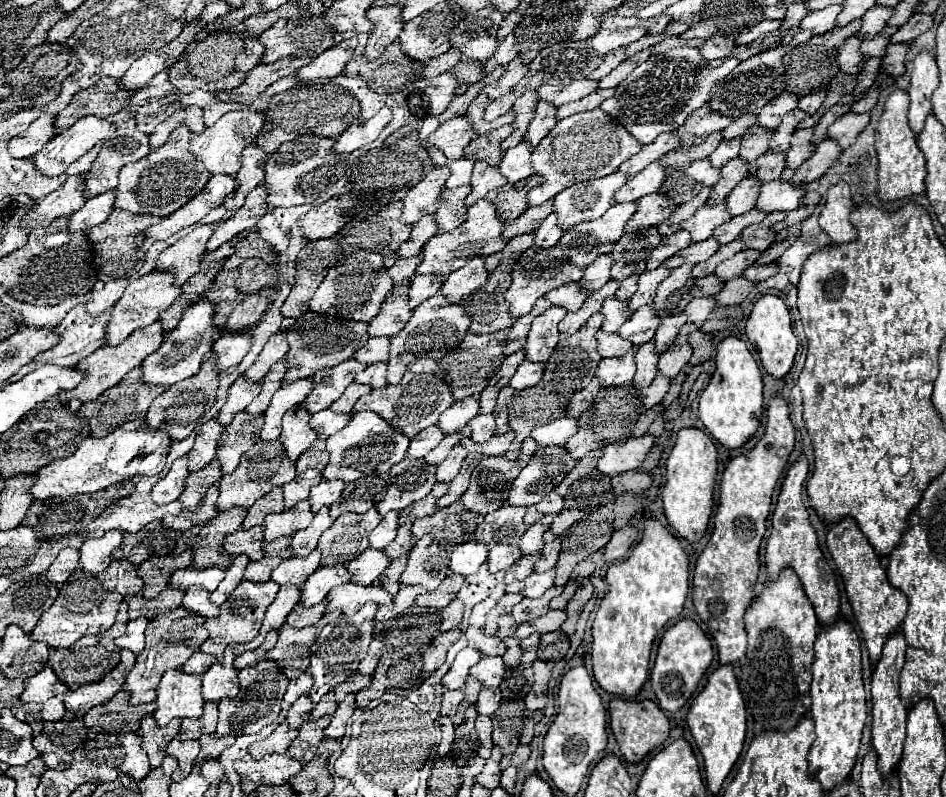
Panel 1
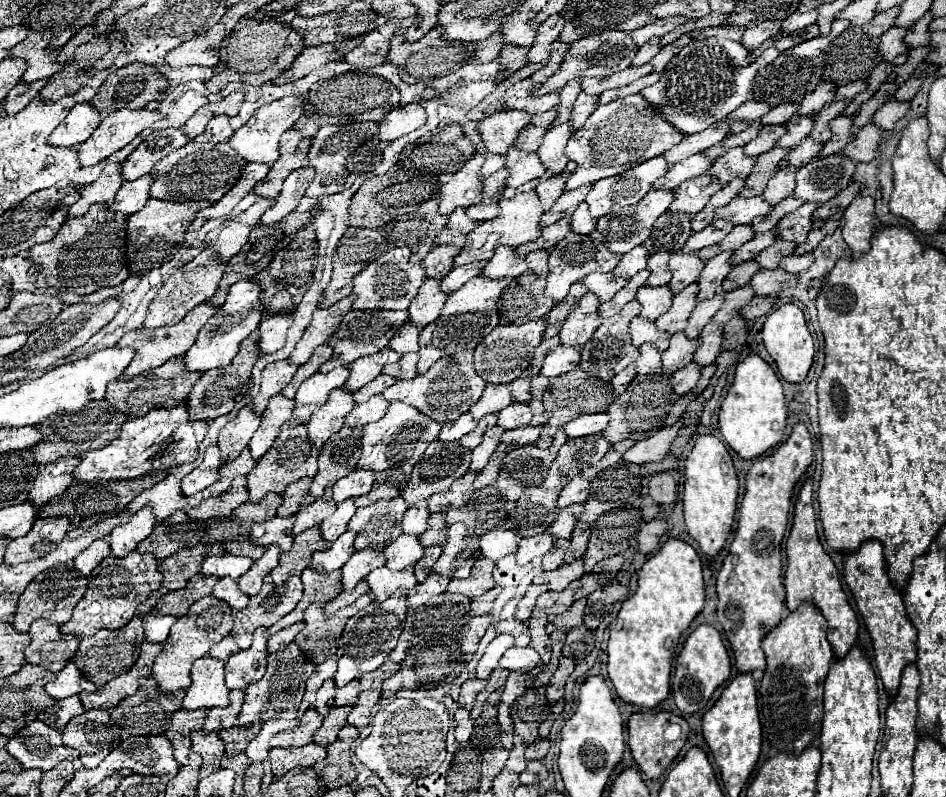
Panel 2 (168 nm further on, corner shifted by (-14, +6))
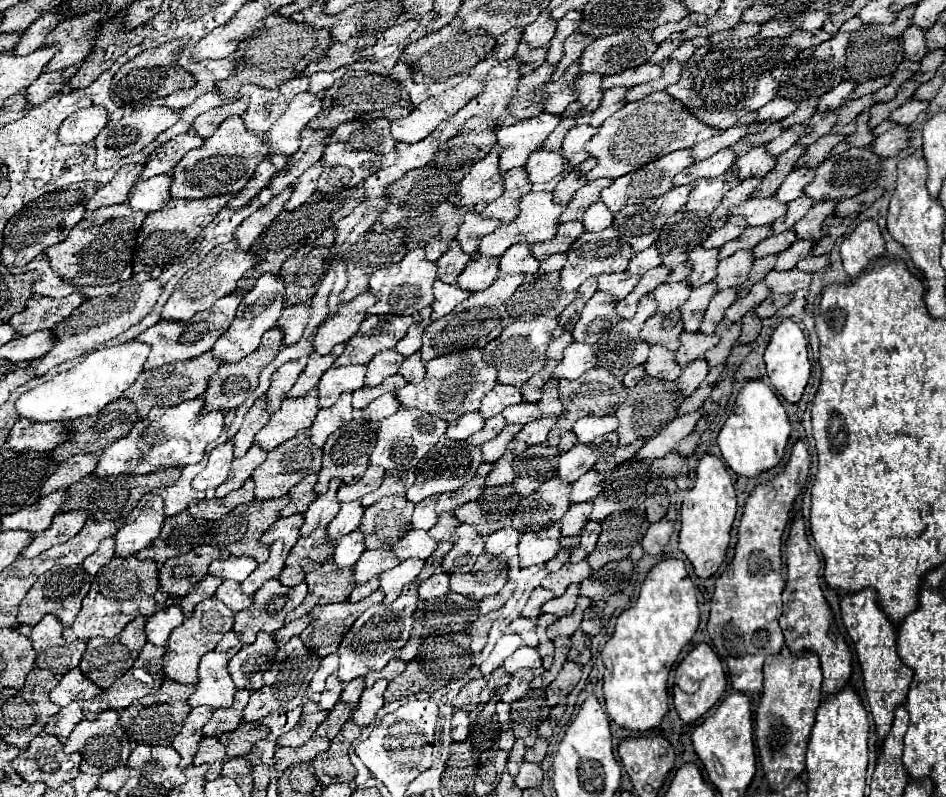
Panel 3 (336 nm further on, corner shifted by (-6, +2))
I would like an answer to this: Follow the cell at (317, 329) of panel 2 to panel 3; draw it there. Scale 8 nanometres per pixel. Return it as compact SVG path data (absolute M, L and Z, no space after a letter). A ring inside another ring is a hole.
M362 293L356 299L352 299L350 303L342 303L338 313L330 315L318 327L318 331L312 339L314 351L318 351L320 355L326 355L326 353L330 353L330 349L334 345L346 343L358 331L360 321L366 317L366 309L374 303L376 303L376 297L372 297L370 293Z

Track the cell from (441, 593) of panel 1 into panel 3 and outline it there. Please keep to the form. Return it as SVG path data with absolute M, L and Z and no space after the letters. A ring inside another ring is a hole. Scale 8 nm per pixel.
M480 555L470 573L450 575L450 591L466 593L466 597L480 601L488 595L498 593L506 585L506 559Z

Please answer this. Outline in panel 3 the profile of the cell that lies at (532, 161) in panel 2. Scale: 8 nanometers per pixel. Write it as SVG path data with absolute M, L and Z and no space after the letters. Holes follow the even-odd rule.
M536 151L532 157L528 157L528 163L524 165L528 171L530 183L546 183L554 179L556 175L572 171L572 167L562 159L558 151Z

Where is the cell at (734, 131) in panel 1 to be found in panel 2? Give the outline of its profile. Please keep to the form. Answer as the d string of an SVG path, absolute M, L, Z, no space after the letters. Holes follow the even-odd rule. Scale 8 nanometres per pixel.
M782 103L782 105L770 109L768 115L764 115L760 121L764 121L764 125L782 125L782 123L790 121L798 113L798 109L800 109L798 103Z

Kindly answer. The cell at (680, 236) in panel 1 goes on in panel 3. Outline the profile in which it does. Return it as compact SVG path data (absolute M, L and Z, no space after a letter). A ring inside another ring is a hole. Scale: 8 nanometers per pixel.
M740 217L738 221L736 221L736 219L730 219L730 221L724 223L720 229L716 229L712 235L708 235L708 239L702 241L702 247L704 247L704 249L722 247L724 243L736 239L744 229L746 229L746 221L744 221L742 217Z

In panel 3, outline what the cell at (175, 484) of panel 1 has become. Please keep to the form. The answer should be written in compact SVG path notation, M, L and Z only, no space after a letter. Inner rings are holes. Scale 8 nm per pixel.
M226 441L218 447L214 447L208 453L206 467L192 479L192 487L196 491L206 491L206 489L212 489L212 487L218 487L220 483L224 483L232 459L234 459L232 457L232 441Z

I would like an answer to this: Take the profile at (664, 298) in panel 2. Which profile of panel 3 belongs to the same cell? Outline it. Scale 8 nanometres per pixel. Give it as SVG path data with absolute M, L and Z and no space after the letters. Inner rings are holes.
M684 281L682 283L664 283L664 285L656 287L650 293L650 297L656 301L658 313L670 313L670 311L676 311L686 301L690 291L692 289Z

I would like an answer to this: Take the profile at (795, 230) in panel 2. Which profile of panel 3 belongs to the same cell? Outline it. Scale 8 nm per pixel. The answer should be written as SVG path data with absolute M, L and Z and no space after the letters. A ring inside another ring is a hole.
M824 201L816 203L810 207L810 211L794 225L796 237L798 239L808 239L808 241L818 241L822 237L822 221L832 215L836 207L836 201Z

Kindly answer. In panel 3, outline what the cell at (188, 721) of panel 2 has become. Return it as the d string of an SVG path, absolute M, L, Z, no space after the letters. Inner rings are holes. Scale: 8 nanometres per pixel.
M196 707L188 713L188 717L184 719L182 731L174 737L172 747L180 753L180 769L186 769L192 763L192 757L198 749L198 743L202 739L202 727L204 723L212 717L212 709L210 707Z

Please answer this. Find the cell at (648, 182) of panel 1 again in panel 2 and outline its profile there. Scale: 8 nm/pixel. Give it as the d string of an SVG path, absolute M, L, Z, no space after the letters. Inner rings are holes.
M692 155L686 161L676 163L664 177L660 177L660 181L656 181L656 189L676 189L682 181L698 177L702 173L706 173L712 167L714 159L706 157L706 155Z

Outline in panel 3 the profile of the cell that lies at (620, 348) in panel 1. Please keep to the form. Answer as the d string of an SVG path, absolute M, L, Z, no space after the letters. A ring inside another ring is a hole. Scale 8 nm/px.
M674 311L670 315L656 313L644 323L644 329L640 331L640 341L646 341L648 345L662 345L670 351L676 351L680 347L678 341L680 333L682 333L680 311Z

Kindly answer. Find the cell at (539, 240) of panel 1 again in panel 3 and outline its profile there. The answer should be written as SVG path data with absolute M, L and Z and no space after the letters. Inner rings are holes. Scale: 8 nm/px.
M596 201L594 205L590 205L584 213L584 231L602 231L606 227L610 227L614 215L606 209L606 205L602 201Z

